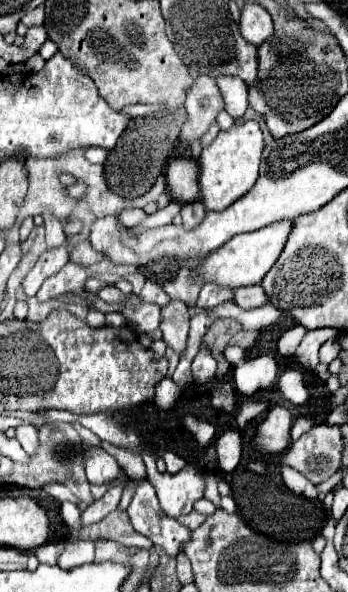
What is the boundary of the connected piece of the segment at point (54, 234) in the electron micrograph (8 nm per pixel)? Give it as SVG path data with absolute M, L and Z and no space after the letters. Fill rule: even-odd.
M44 214L44 228L46 228L46 246L48 248L60 248L62 244L66 244L64 226L52 214Z

